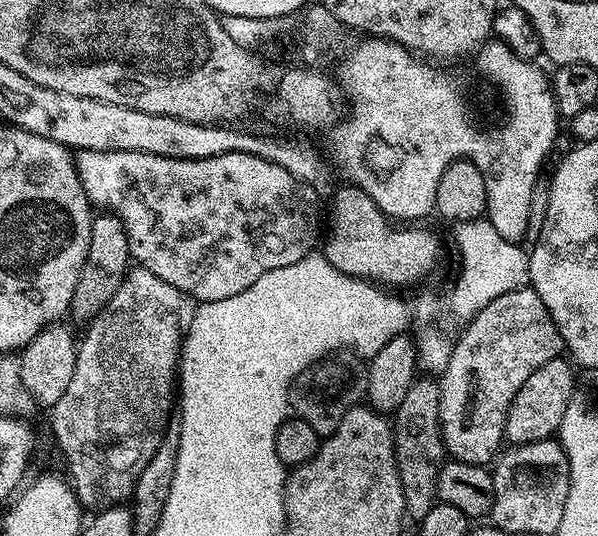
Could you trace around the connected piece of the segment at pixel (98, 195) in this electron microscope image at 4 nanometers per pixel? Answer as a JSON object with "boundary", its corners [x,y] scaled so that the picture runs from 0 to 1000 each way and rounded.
{"boundary":[[[142,278],[132,280],[124,293],[127,304],[127,317],[130,319],[130,330],[137,341],[137,349],[144,356],[149,377],[156,384],[161,384],[166,392],[192,397],[192,403],[199,407],[206,418],[207,429],[212,435],[214,474],[219,485],[239,502],[251,506],[254,513],[263,513],[268,521],[284,528],[288,535],[301,543],[306,552],[314,550],[324,554],[326,563],[361,563],[365,558],[381,558],[390,550],[398,550],[398,543],[408,543],[418,535],[426,522],[435,521],[438,513],[445,513],[445,507],[463,504],[465,498],[483,496],[487,491],[495,491],[498,483],[505,483],[512,474],[518,472],[527,463],[527,450],[535,442],[535,420],[532,427],[532,368],[528,364],[528,353],[523,347],[515,347],[505,338],[492,334],[488,326],[477,313],[465,312],[463,306],[452,304],[448,299],[431,297],[430,291],[411,289],[410,284],[381,284],[378,289],[353,291],[351,297],[334,299],[301,299],[284,297],[281,291],[259,291],[254,285],[227,284],[227,282],[144,282]]]}

